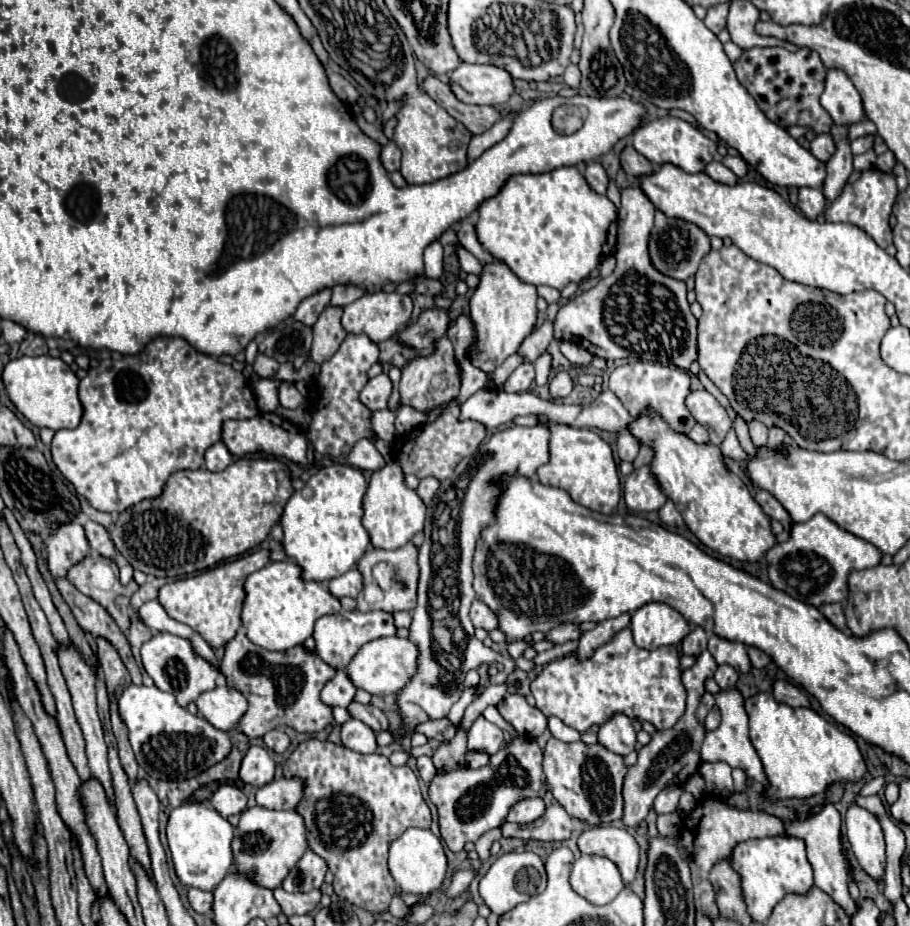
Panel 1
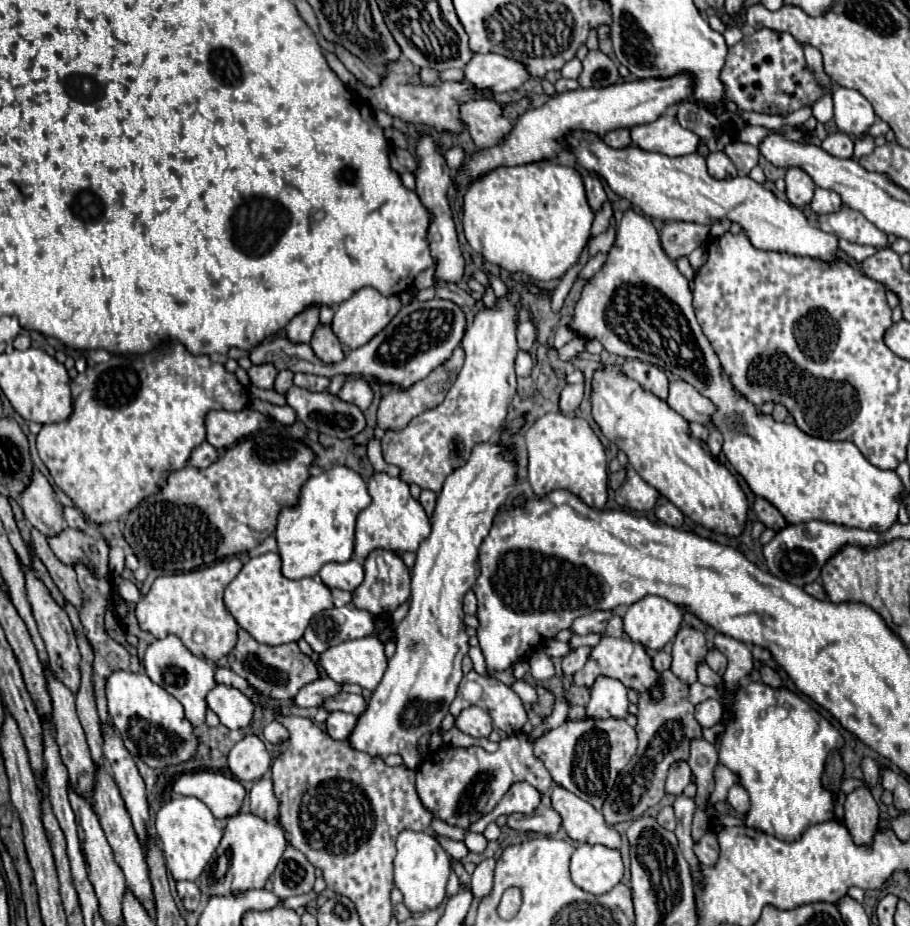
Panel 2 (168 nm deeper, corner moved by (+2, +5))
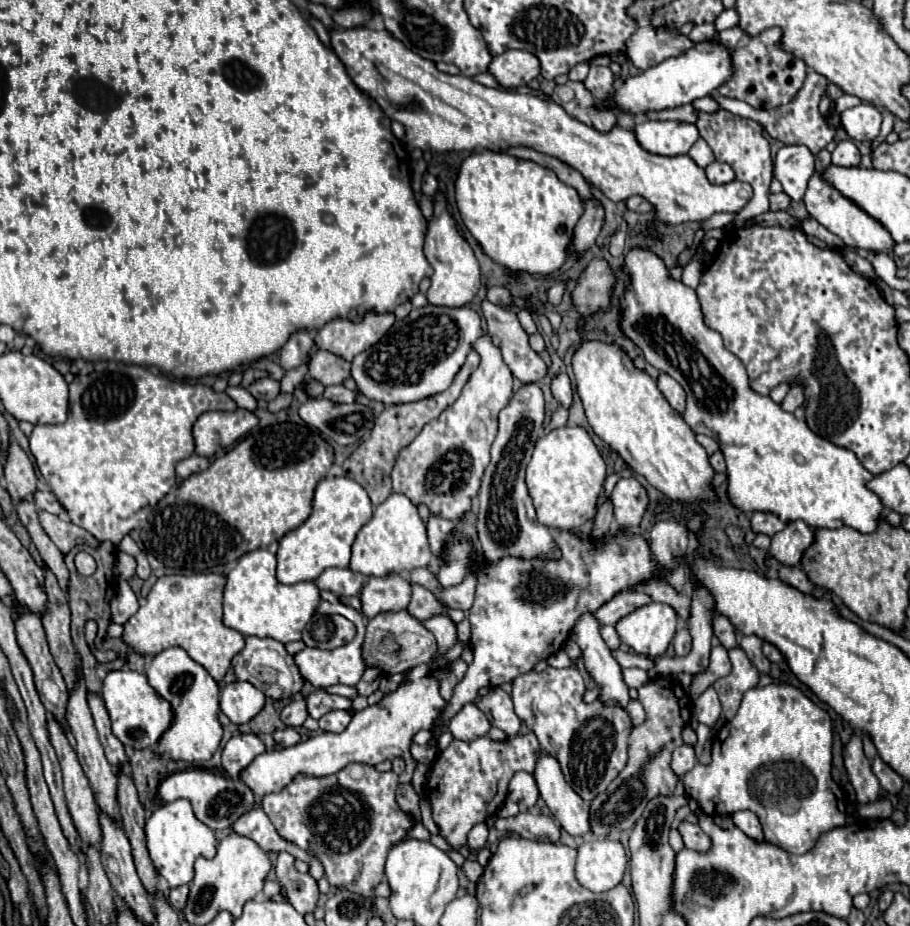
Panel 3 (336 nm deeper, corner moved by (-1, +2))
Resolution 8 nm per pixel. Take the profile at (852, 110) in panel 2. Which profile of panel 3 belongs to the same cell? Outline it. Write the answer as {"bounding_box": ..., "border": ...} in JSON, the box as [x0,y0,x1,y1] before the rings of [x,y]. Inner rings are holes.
{"bounding_box":[841,102,881,140],"border":[[[863,102],[861,106],[849,108],[841,114],[841,122],[845,132],[853,140],[875,140],[881,130],[881,112],[873,106]]]}

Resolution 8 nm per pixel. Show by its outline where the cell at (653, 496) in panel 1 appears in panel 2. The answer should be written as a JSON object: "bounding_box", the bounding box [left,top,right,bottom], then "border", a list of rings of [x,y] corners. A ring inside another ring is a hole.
{"bounding_box":[616,467,660,511],"border":[[[628,467],[624,483],[616,491],[616,503],[632,511],[648,511],[656,505],[658,497],[660,493],[648,485],[632,467]]]}

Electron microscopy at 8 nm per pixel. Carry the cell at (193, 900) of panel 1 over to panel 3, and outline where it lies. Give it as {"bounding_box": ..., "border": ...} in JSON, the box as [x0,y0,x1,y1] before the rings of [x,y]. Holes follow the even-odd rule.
{"bounding_box":[169,886,189,910],"border":[[[179,886],[179,888],[173,888],[171,894],[169,894],[169,904],[175,908],[175,910],[181,910],[187,902],[187,892],[189,892],[189,886]]]}

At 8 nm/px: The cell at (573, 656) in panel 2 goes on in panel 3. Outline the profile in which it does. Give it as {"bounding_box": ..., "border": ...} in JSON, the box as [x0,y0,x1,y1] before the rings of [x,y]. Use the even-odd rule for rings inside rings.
{"bounding_box":[513,668,631,802],"border":[[[547,668],[543,672],[527,672],[523,676],[517,676],[513,682],[513,704],[515,704],[515,714],[533,730],[533,734],[537,736],[541,748],[555,756],[561,764],[561,770],[565,774],[565,780],[569,782],[569,786],[585,800],[591,802],[597,794],[605,792],[607,786],[615,780],[615,776],[623,770],[625,762],[627,762],[627,738],[631,734],[631,718],[625,712],[625,708],[621,706],[607,706],[601,700],[595,700],[591,704],[583,702],[583,694],[585,694],[585,682],[581,678],[581,674],[575,668]]]}

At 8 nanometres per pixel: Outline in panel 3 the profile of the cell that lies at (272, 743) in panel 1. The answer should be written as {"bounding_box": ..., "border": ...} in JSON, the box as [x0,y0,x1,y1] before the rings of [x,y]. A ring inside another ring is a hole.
{"bounding_box":[273,728,301,746],"border":[[[295,728],[277,730],[277,732],[273,734],[273,738],[275,738],[275,742],[277,742],[279,746],[293,746],[293,744],[297,744],[297,742],[301,740],[301,736],[299,736],[299,732],[297,732]]]}

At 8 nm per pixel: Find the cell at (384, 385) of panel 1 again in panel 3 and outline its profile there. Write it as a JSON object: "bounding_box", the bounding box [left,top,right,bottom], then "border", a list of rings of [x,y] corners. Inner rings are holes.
{"bounding_box":[323,386,357,404],"border":[[[327,386],[323,392],[323,398],[331,400],[331,402],[347,402],[349,404],[349,402],[355,402],[357,394],[347,390],[345,386]]]}

